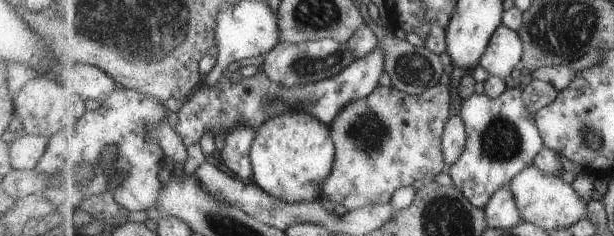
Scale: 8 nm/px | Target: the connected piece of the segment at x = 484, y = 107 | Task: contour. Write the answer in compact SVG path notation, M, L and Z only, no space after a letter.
M524 85L505 91L501 96L492 97L486 92L475 93L469 100L463 101L461 116L466 122L468 141L463 156L448 172L454 184L459 187L479 208L487 208L489 201L507 184L520 175L526 168L536 164L537 155L546 147L543 133L537 122L537 115L527 104L524 96Z

